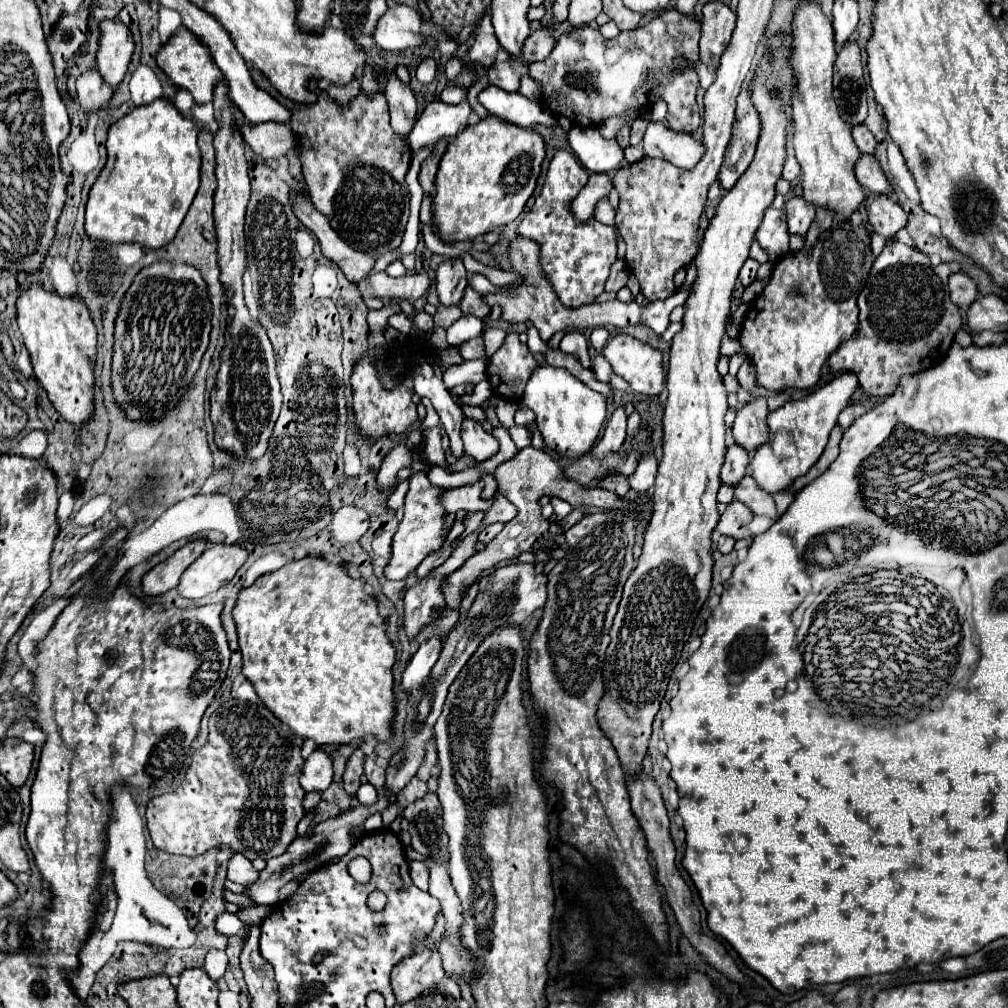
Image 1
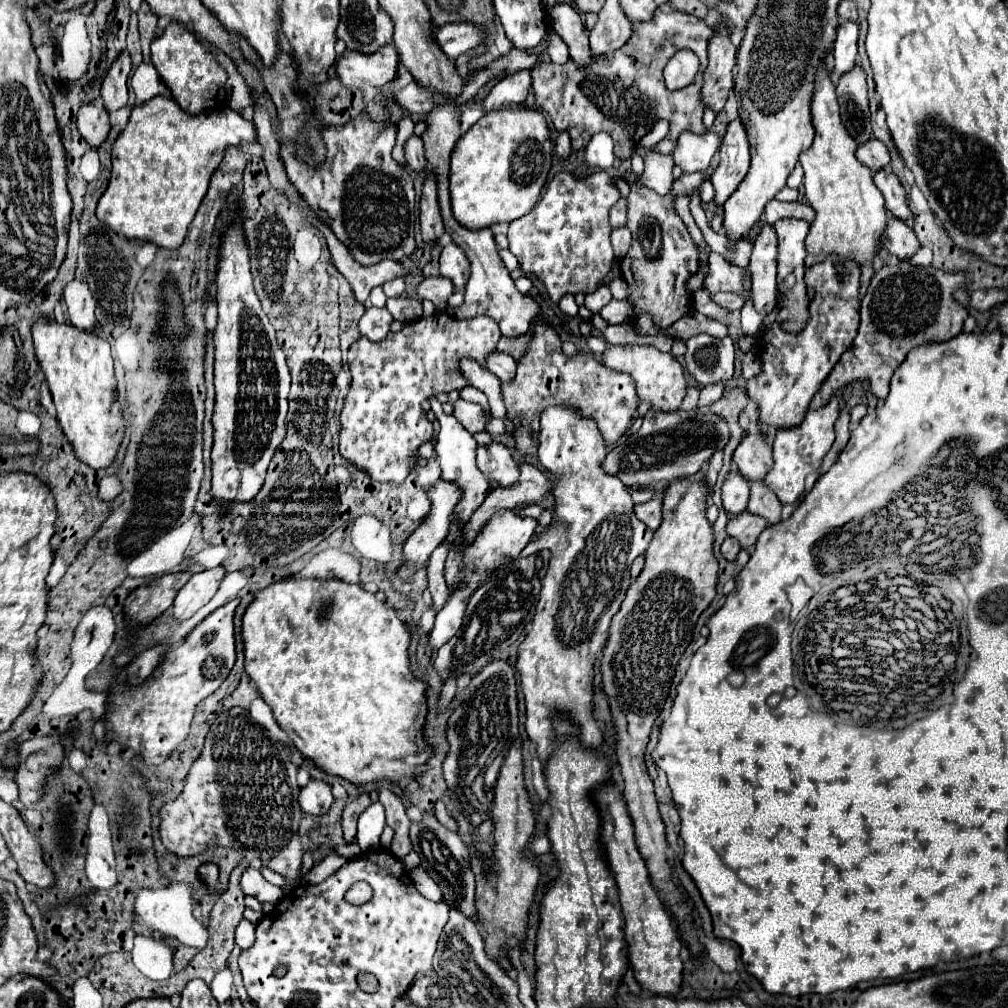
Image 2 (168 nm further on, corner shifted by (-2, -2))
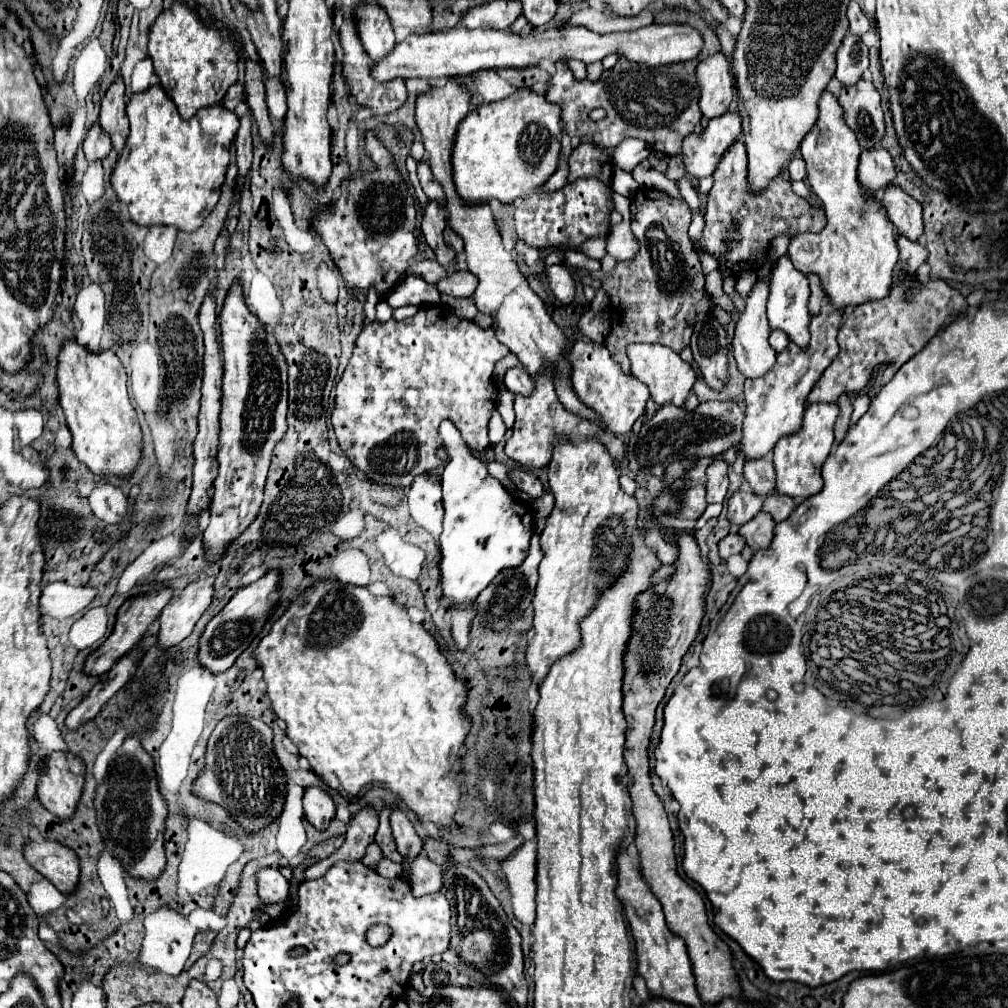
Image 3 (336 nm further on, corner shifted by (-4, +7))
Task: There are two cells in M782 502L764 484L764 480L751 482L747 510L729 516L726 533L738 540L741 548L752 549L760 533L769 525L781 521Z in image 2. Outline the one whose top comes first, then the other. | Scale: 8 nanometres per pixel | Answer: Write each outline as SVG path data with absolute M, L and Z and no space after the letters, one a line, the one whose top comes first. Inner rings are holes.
M764 480L751 482L747 510L753 515L759 515L770 525L781 521L782 502L776 494L764 484Z
M746 510L736 516L729 516L726 533L738 540L741 548L752 549L760 533L764 532L769 525L759 515L753 515Z

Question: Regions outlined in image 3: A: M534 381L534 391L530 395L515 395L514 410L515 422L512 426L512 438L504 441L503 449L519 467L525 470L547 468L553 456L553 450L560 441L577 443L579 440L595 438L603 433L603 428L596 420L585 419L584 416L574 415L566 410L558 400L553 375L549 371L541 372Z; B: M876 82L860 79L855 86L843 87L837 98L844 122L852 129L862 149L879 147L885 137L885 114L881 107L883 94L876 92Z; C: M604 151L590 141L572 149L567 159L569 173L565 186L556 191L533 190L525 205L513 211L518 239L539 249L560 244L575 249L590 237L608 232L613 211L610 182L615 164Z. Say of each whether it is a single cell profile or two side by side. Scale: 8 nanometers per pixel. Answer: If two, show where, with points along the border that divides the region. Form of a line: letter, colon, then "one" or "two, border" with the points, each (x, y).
A: one
B: one
C: two, border (567, 183), (580, 177), (598, 177), (609, 186)

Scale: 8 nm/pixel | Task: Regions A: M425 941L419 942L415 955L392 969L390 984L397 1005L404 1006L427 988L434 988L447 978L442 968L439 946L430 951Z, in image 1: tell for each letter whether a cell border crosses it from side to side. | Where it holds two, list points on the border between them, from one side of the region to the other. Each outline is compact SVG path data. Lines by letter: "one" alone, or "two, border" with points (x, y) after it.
A: one

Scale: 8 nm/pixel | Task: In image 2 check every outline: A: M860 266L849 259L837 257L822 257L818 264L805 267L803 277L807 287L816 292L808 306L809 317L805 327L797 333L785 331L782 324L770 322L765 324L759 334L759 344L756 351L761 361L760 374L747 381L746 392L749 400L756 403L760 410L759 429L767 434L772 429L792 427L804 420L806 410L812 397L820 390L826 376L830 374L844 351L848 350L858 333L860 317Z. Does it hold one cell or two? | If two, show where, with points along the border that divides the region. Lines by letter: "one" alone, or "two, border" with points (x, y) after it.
A: one

